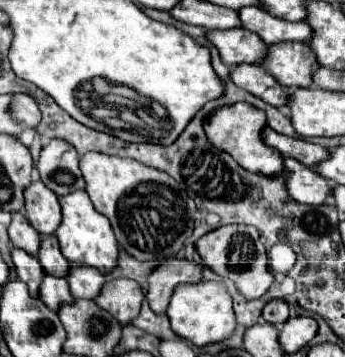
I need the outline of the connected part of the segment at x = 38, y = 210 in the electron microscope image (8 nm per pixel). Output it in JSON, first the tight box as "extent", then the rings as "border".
{"extent":[24,181,62,235],"border":[[[40,181],[32,183],[24,191],[24,197],[26,197],[24,215],[30,221],[30,225],[40,235],[52,235],[62,221],[58,197],[48,187],[44,187]]]}

